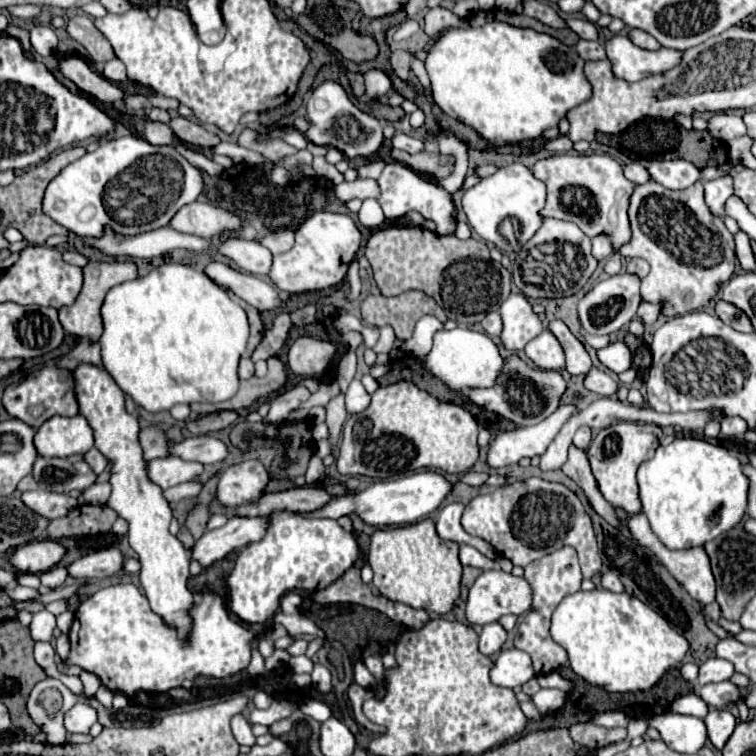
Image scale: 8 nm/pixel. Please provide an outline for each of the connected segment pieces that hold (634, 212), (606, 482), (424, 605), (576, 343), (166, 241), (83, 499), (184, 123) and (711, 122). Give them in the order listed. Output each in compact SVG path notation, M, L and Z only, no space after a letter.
M647 181L643 185L637 185L631 195L631 207L629 207L629 219L633 237L631 243L623 245L621 255L627 257L643 257L649 263L649 275L641 281L641 297L643 301L659 303L665 301L667 307L663 309L663 315L683 315L689 311L697 311L705 307L719 291L719 287L731 279L735 271L735 241L733 235L723 225L721 217L715 217L709 207L705 205L703 197L703 183L697 181L691 187L683 191L667 191L663 185L655 181Z
M619 421L619 423L613 423L613 425L601 429L597 433L597 437L591 441L591 447L587 449L591 471L599 483L603 497L613 507L623 507L627 513L641 511L635 473L637 473L639 463L651 459L651 455L655 453L657 445L659 445L659 435L661 435L661 427L657 427L657 425Z
M423 519L397 529L377 529L371 535L367 563L375 573L373 585L391 601L445 615L453 611L459 599L459 545L439 539L433 519Z
M553 319L549 323L549 331L557 337L557 341L565 351L565 359L567 359L565 369L571 375L585 375L591 369L591 357L585 351L583 343L569 331L569 327L561 319Z
M161 227L151 233L123 237L123 239L117 239L113 231L105 231L103 237L85 239L85 243L107 255L127 255L127 257L139 257L139 259L151 259L173 249L205 251L209 247L207 239L199 239L195 235L183 235L175 231L173 227Z
M109 481L105 483L99 483L99 485L91 485L89 489L85 489L79 497L79 503L95 503L95 505L105 505L107 499L111 495L111 485Z
M175 117L171 121L171 129L173 133L189 145L199 145L199 147L215 147L221 139L215 133L209 133L207 129L203 129L201 125L185 119L185 117Z
M719 111L707 119L707 131L719 141L731 141L735 137L745 135L747 127L739 115Z

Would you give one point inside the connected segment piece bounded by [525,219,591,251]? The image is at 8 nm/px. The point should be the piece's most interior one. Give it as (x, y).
(550, 231)

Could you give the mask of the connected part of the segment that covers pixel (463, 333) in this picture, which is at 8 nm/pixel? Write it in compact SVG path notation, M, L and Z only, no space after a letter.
M455 327L451 331L441 329L433 337L433 347L425 355L425 369L441 379L451 391L465 391L477 387L493 387L497 377L503 371L503 357L499 355L499 347L491 341L489 335Z

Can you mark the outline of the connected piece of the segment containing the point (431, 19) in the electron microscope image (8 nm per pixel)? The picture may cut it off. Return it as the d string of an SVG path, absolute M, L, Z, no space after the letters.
M443 7L429 9L429 13L425 15L425 33L431 37L431 41L437 41L441 37L441 31L445 31L447 27L459 27L459 25L461 19Z

